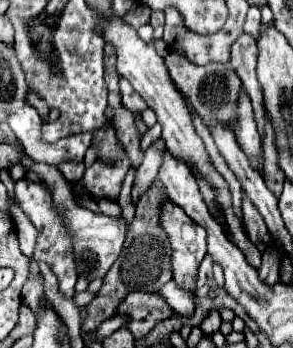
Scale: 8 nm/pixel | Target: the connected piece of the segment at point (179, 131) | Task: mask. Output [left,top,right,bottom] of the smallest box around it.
[105,20,261,268]

